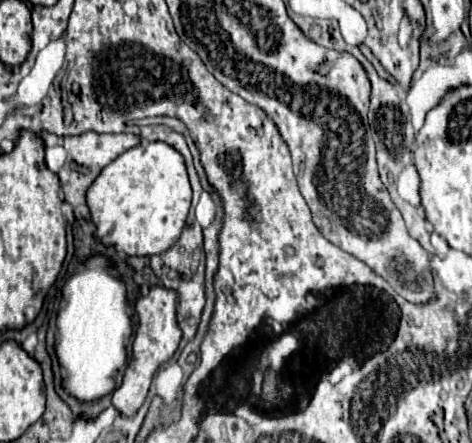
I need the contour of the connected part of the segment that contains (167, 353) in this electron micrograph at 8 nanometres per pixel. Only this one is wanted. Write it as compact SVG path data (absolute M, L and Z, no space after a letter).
M152 287L146 297L136 301L138 329L136 329L136 339L132 343L132 359L122 375L122 385L112 393L112 405L126 417L134 417L134 413L142 407L156 369L162 363L170 361L178 349L182 331L176 323L176 303L178 303L176 293L164 287Z

